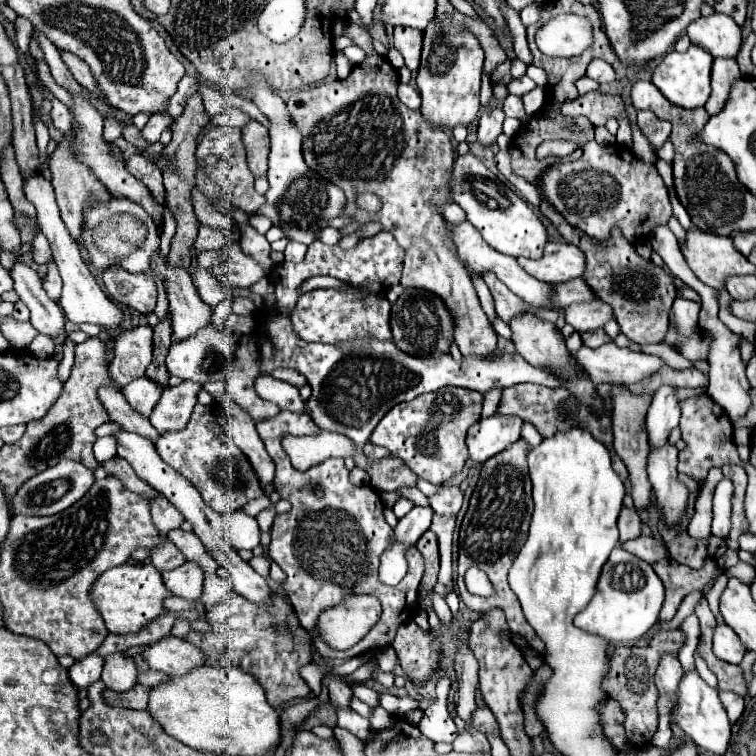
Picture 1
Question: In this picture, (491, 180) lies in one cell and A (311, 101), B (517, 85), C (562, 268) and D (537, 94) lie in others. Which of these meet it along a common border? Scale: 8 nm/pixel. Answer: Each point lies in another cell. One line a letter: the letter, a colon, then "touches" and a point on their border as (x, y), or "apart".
A: touches (449, 181)
B: apart
C: touches (534, 258)
D: apart

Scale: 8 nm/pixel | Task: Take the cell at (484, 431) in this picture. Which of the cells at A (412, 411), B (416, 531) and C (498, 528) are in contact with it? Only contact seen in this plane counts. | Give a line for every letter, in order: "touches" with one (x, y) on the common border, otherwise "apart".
A: touches (468, 453)
B: apart
C: touches (500, 451)

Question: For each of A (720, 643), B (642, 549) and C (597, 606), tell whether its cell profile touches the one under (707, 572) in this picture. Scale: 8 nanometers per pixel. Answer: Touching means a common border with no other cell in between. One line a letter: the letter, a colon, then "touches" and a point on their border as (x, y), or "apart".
A: apart
B: touches (660, 559)
C: touches (663, 588)

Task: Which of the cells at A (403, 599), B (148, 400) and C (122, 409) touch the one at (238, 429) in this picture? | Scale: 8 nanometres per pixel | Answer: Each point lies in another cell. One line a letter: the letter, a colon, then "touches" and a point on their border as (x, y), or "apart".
A: touches (266, 450)
B: apart
C: apart

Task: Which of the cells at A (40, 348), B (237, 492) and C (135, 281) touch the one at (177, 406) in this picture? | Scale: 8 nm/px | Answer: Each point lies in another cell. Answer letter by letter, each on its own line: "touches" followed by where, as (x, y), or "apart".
A: apart
B: touches (186, 424)
C: apart

